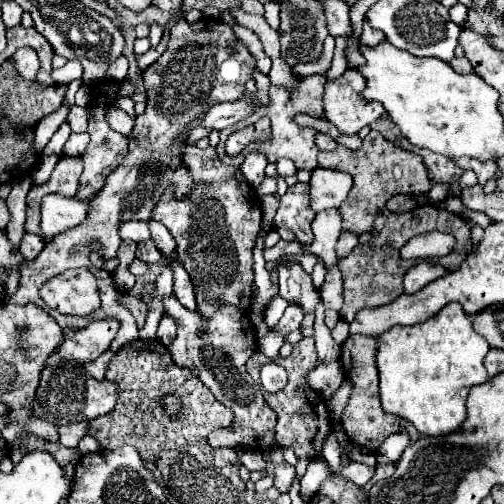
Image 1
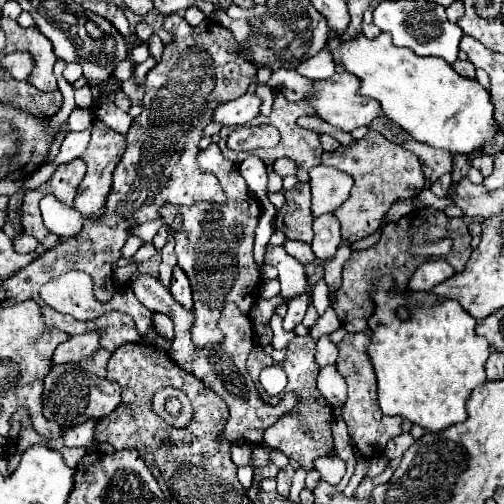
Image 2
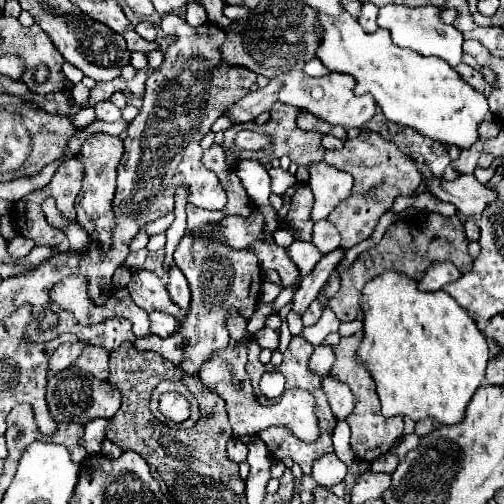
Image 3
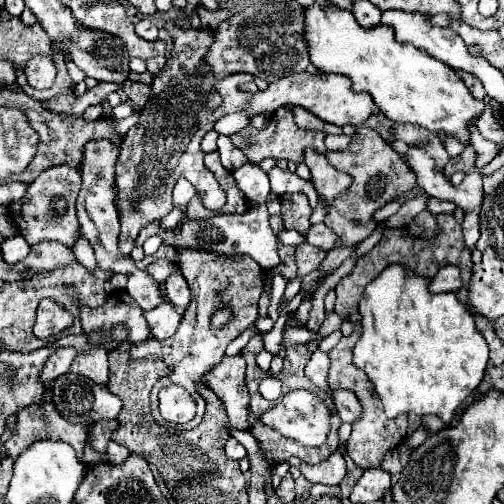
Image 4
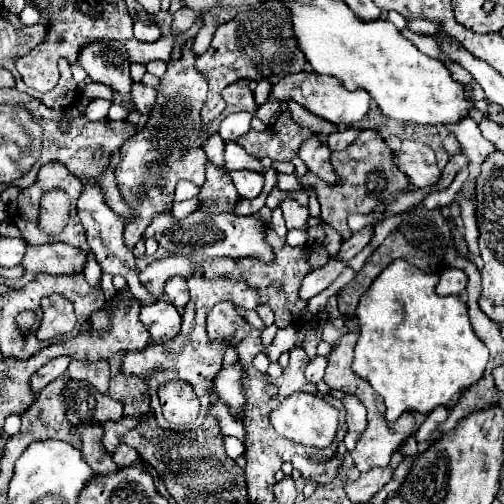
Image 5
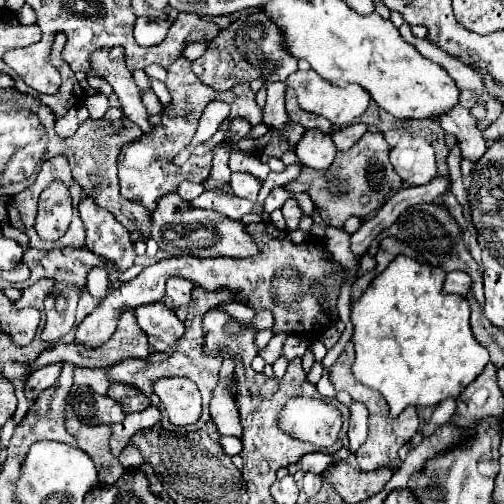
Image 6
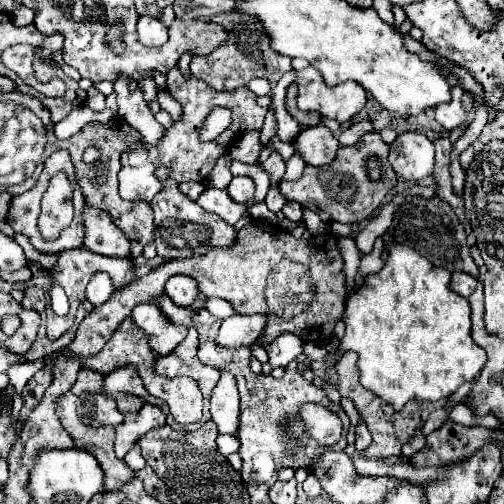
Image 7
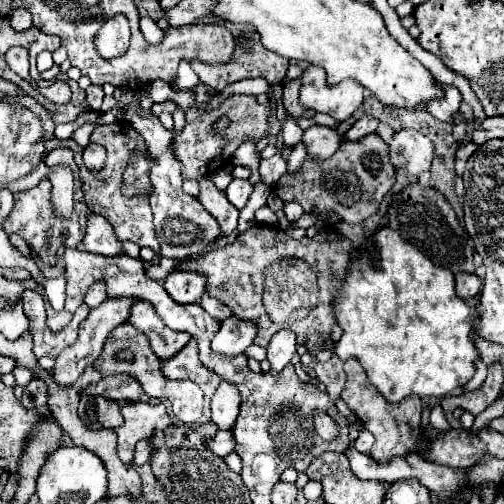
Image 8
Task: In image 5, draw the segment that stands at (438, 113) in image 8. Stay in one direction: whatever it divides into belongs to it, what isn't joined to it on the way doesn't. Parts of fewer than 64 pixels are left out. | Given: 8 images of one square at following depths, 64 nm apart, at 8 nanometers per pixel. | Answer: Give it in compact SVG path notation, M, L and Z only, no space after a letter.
M466 116L464 120L460 120L460 126L456 126L456 130L462 130L462 152L470 158L472 164L482 164L490 154L496 152L496 146L480 134L480 128L474 118Z

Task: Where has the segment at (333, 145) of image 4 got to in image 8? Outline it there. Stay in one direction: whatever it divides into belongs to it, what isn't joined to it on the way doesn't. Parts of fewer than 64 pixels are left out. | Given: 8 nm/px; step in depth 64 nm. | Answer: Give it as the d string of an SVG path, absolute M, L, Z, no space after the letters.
M362 116L362 118L342 136L342 140L346 140L346 142L356 142L356 140L364 138L366 134L376 132L376 126L378 126L378 120L376 120L376 118L372 118L372 116Z

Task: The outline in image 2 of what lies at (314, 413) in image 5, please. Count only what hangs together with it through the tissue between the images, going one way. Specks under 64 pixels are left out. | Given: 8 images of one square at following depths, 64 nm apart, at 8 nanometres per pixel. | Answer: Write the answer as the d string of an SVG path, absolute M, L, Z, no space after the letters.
M140 274L140 292L134 292L136 296L144 294L144 300L140 300L148 310L166 314L174 320L176 326L176 336L172 340L172 348L170 348L170 358L184 368L186 372L194 374L196 378L200 378L212 392L216 392L230 410L230 418L228 424L224 428L224 432L218 436L220 442L250 442L250 444L262 444L264 442L264 432L266 428L270 428L286 410L292 408L294 404L294 396L286 394L284 400L278 406L270 406L266 404L256 386L254 380L248 376L246 370L246 358L254 348L254 326L250 322L248 316L244 316L236 304L226 304L226 308L222 310L222 316L218 320L218 328L224 332L226 336L226 346L224 348L216 348L216 350L208 350L208 348L196 348L196 344L190 338L190 328L194 326L194 314L192 310L182 308L174 296L160 284L158 278L150 276L150 274Z

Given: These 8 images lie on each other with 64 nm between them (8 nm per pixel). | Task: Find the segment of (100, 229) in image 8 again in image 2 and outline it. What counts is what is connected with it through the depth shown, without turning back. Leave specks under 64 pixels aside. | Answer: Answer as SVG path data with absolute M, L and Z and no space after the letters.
M100 118L94 120L94 130L92 130L92 140L82 156L82 160L86 162L86 176L78 188L78 194L74 198L74 206L84 212L84 218L90 218L90 216L96 216L100 214L100 210L104 208L104 200L110 192L110 182L112 182L112 162L116 162L122 152L126 150L126 138L122 134L116 134L114 130L110 130L108 126L104 126L104 122Z

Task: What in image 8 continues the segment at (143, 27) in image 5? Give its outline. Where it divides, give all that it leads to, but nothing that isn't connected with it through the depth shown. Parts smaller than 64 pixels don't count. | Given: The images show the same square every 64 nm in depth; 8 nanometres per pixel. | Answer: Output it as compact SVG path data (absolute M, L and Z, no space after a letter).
M140 18L140 32L150 44L160 44L164 40L164 30L158 28L158 24L150 18Z

